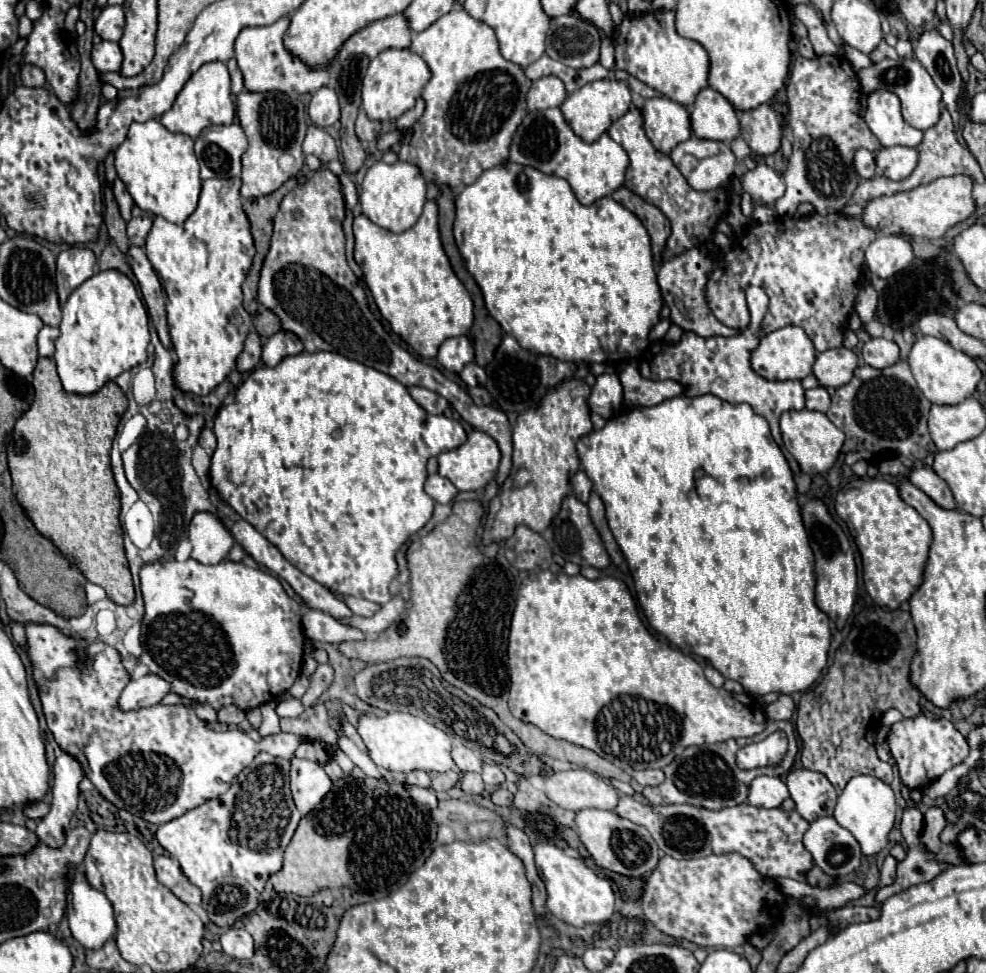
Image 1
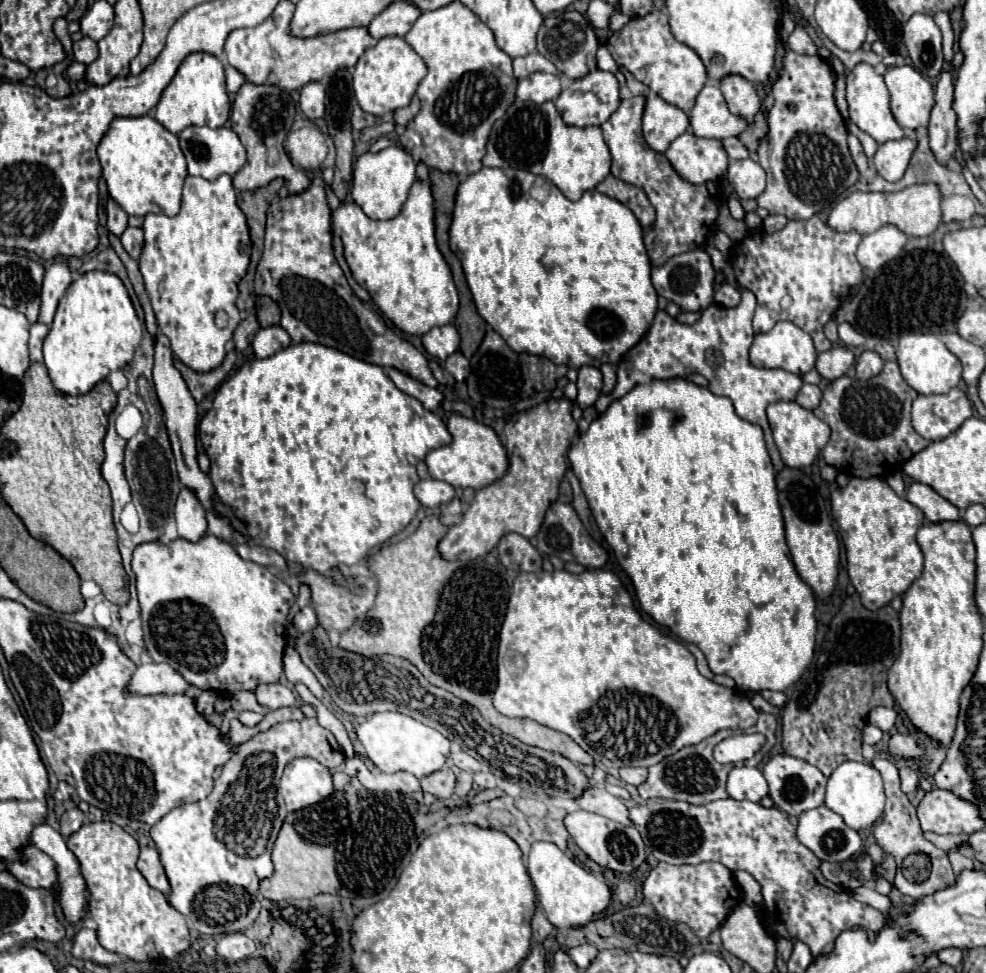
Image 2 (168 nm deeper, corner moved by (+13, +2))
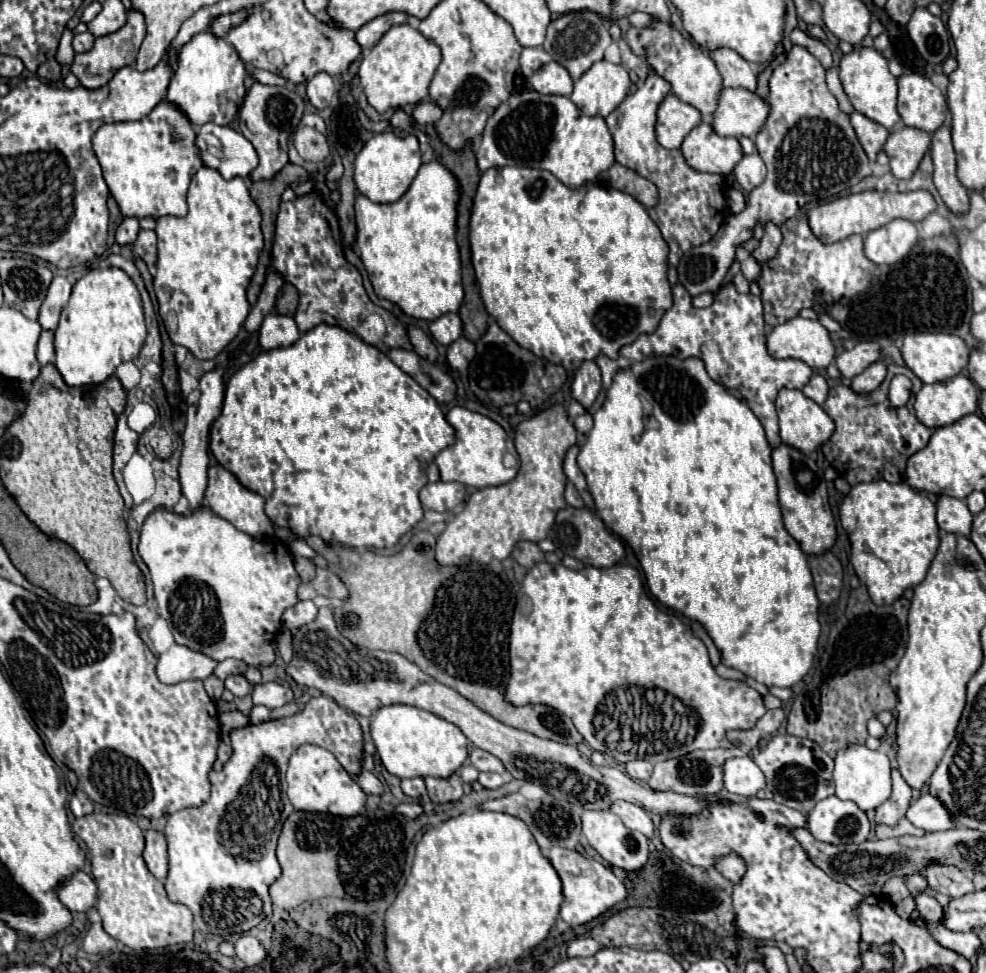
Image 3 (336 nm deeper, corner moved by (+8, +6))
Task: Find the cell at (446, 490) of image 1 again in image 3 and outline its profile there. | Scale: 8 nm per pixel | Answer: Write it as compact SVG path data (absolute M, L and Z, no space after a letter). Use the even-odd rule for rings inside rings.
M445 481L427 483L419 491L419 499L421 499L423 507L427 507L431 511L439 511L439 513L451 511L465 501L465 485L463 483L445 483Z

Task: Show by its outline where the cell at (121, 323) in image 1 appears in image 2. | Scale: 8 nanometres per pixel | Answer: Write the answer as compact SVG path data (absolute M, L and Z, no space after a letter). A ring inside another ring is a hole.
M88 271L76 281L70 283L66 293L62 295L54 321L50 325L50 333L44 339L44 365L48 367L48 375L52 385L66 395L82 395L88 393L96 383L104 381L108 373L126 367L132 361L134 349L140 343L140 321L132 307L132 301L126 293L124 283L106 271Z

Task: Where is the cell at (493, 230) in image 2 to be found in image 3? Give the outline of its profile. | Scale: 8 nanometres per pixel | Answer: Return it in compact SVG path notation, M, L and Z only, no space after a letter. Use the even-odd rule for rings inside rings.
M505 167L501 173L497 173L495 169L489 169L481 175L481 181L473 199L469 241L471 241L471 261L475 267L481 299L485 303L487 313L493 315L495 321L501 325L501 329L505 329L523 349L533 351L537 357L543 357L553 365L563 365L567 371L575 371L583 361L595 359L597 355L607 355L615 359L617 349L621 349L621 345L633 343L643 333L653 333L653 329L657 329L665 311L673 305L673 293L667 279L669 247L659 227L645 211L645 207L637 199L633 199L629 193L619 189L605 189L597 183L585 183L577 189L571 189L563 185L549 171L531 169L531 167Z

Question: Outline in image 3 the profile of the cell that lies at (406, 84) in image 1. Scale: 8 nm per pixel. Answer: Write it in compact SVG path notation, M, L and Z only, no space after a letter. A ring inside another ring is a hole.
M411 23L393 25L381 37L381 41L369 53L363 55L359 67L359 81L369 99L369 105L375 107L379 113L385 113L387 109L415 105L427 99L429 83L439 63L441 63L441 49L437 43L421 35Z

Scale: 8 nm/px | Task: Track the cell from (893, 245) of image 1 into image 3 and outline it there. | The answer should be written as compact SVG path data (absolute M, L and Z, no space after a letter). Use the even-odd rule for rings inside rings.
M893 219L865 235L865 255L877 265L895 265L909 255L917 239L915 223L907 219Z

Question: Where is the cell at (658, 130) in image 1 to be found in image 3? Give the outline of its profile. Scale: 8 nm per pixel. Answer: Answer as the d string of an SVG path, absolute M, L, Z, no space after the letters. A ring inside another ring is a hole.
M669 93L657 111L657 141L665 149L679 149L689 131L699 123L701 113L693 105Z

